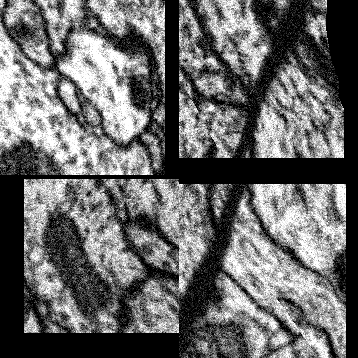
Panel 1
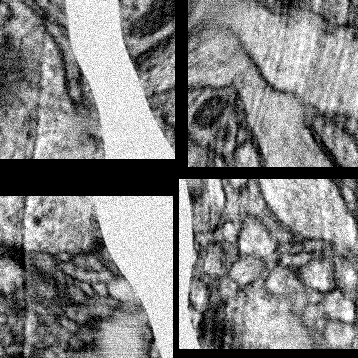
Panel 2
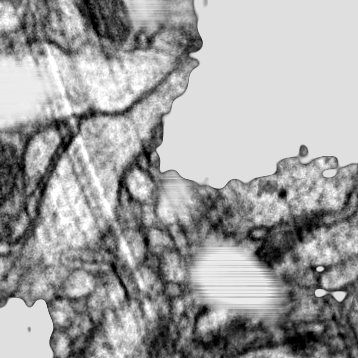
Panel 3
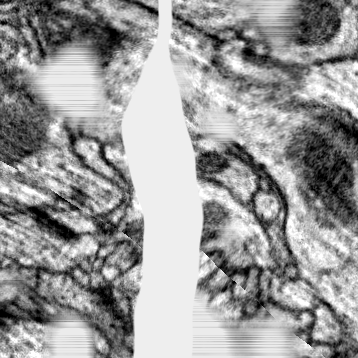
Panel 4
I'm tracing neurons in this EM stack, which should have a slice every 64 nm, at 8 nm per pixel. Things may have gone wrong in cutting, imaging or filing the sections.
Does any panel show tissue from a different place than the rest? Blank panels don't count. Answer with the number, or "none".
1

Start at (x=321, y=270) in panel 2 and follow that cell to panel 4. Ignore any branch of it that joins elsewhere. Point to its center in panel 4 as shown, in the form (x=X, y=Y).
(x=293, y=293)

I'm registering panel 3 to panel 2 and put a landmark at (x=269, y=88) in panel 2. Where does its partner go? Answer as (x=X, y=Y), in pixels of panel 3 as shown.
(x=121, y=116)

